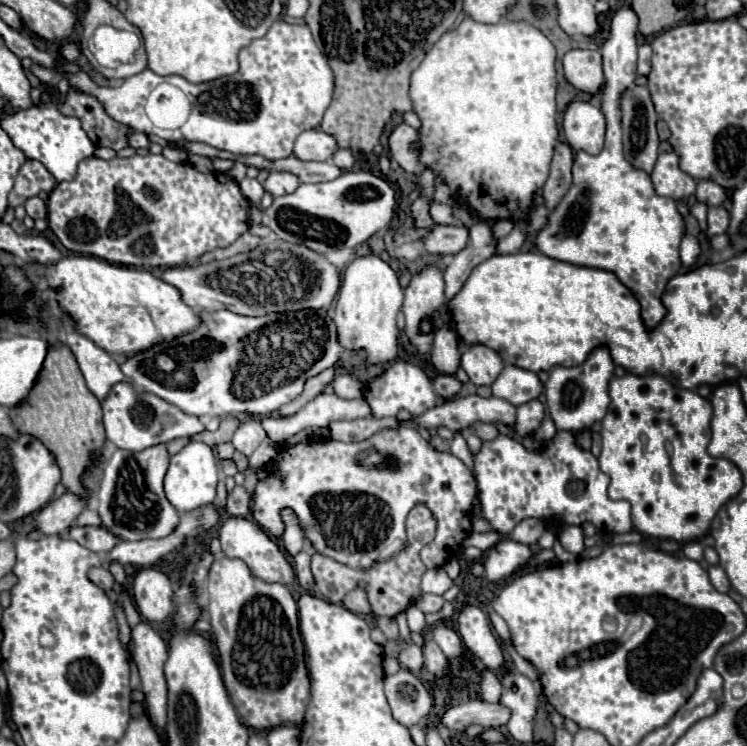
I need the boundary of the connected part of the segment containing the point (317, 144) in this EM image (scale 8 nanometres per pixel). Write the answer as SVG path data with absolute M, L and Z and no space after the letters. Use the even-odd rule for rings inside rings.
M318 128L302 132L294 144L294 156L300 160L324 162L330 160L334 152L336 152L336 140Z

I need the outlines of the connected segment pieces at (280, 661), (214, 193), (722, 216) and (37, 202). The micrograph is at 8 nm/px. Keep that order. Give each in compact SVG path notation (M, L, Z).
M226 556L210 566L206 590L222 680L240 720L256 730L284 722L302 724L310 702L310 678L298 630L298 606L290 590L254 578L242 560Z
M154 154L112 160L90 156L78 164L76 176L60 182L48 198L48 226L64 248L138 268L190 266L204 252L230 246L250 228L248 212L250 204L242 196L238 184L222 172L200 172L188 162L170 162Z
M722 206L708 208L708 230L706 230L706 236L712 238L716 234L724 234L726 228L728 228L728 222L730 222L730 214Z
M32 196L24 202L24 208L28 212L28 216L32 216L34 220L38 218L46 218L46 202L40 196Z

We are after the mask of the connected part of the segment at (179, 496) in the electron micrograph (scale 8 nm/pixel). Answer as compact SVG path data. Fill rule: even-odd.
M190 442L170 458L170 468L164 478L164 492L168 502L172 502L172 506L180 514L212 502L216 498L216 484L218 484L218 468L210 446L202 442Z

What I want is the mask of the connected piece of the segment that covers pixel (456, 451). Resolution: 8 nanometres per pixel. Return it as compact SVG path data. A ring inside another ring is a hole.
M458 432L456 436L454 436L454 440L452 440L452 448L450 448L450 452L454 454L454 456L458 456L470 470L472 470L472 466L474 466L474 460L472 460L472 454L470 454L470 450L468 450L468 446L466 446L466 440L464 440L464 436Z

